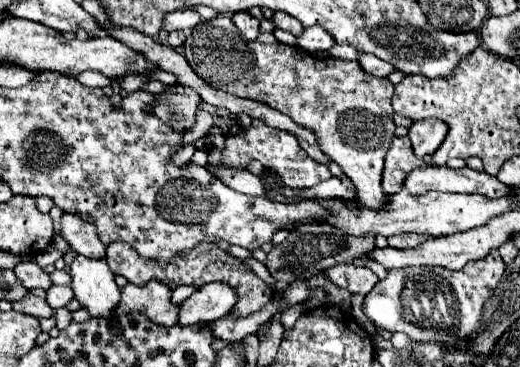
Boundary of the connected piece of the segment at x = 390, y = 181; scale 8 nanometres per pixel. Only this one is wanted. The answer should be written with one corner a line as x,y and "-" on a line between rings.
395,136
391,148
385,156
385,170
383,170
383,190
387,194
395,194
401,190
405,174
429,166
429,158
417,158
413,154
411,142
407,136

